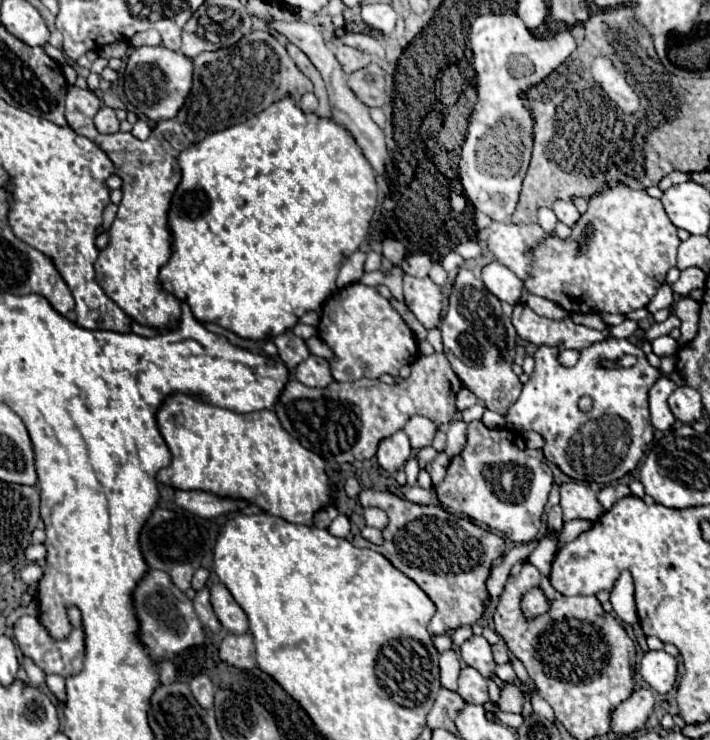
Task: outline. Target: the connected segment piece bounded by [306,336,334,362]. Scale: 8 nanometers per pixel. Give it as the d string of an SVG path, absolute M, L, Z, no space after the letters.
M313 336L306 340L310 352L316 356L326 359L328 362L333 360L332 350L319 337Z

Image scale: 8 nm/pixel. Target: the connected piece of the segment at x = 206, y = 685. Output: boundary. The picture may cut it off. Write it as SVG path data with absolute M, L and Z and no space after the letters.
M205 674L195 676L195 678L189 682L189 688L191 688L195 700L197 700L203 708L211 708L211 706L213 706L213 690L215 690L215 686L213 686L213 682L211 682L209 676L205 676Z

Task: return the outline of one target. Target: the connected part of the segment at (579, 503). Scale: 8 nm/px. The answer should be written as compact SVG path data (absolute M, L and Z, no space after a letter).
M567 482L561 484L559 490L561 490L563 522L571 522L571 520L595 522L605 512L597 500L597 494L587 484Z

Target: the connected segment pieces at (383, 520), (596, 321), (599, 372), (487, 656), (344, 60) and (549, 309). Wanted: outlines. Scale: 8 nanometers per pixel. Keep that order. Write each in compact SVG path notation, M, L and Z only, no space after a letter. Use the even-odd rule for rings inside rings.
M365 508L365 522L367 522L367 526L373 526L373 528L383 530L383 528L387 526L389 518L387 518L387 514L385 514L383 510L379 510L379 508Z
M571 314L571 320L573 320L575 324L583 324L583 326L587 326L587 328L595 328L595 330L605 328L605 324L603 324L603 320L599 318L599 314Z
M613 338L583 348L579 362L571 368L565 368L559 362L559 350L555 346L539 346L533 356L535 370L531 380L523 386L519 400L507 412L509 426L521 432L533 430L541 434L545 440L545 458L573 480L611 484L635 470L645 448L653 440L647 406L649 384L653 386L661 376L661 372L647 362L643 350L629 340ZM623 354L633 354L637 364L621 370L605 370L597 366L599 358L619 358ZM581 396L593 400L593 408L587 416L577 406Z
M471 636L461 644L461 658L479 670L485 678L495 678L495 660L491 654L491 644L483 636Z
M339 46L337 52L335 52L339 64L343 66L343 72L345 74L351 74L351 72L357 72L361 68L365 68L369 62L371 62L371 56L357 50L357 48L351 48L351 46Z
M529 294L527 304L529 304L529 308L533 308L539 316L545 316L545 318L551 318L551 320L563 320L563 318L569 316L569 312L567 312L565 308L561 308L557 302L553 302L553 300L549 300L549 298L543 298L543 296Z

